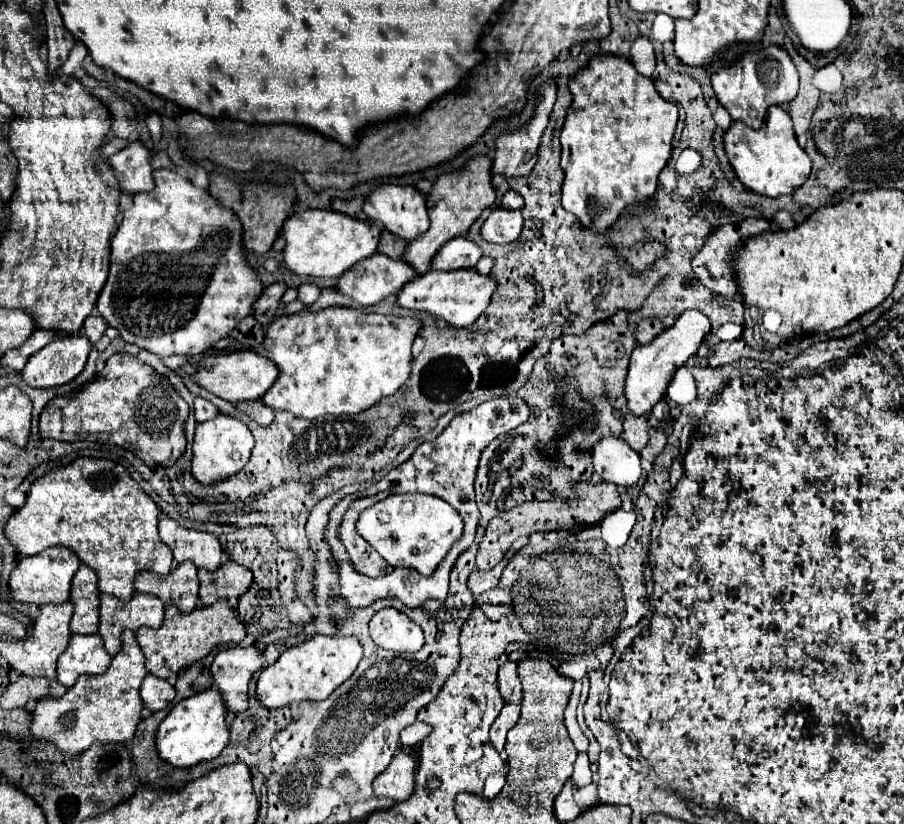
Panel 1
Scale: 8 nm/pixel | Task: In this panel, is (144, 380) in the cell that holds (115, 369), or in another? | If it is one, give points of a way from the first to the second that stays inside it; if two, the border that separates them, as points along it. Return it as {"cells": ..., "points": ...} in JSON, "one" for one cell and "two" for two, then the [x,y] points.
{"cells":"one","points":[[130,372]]}

